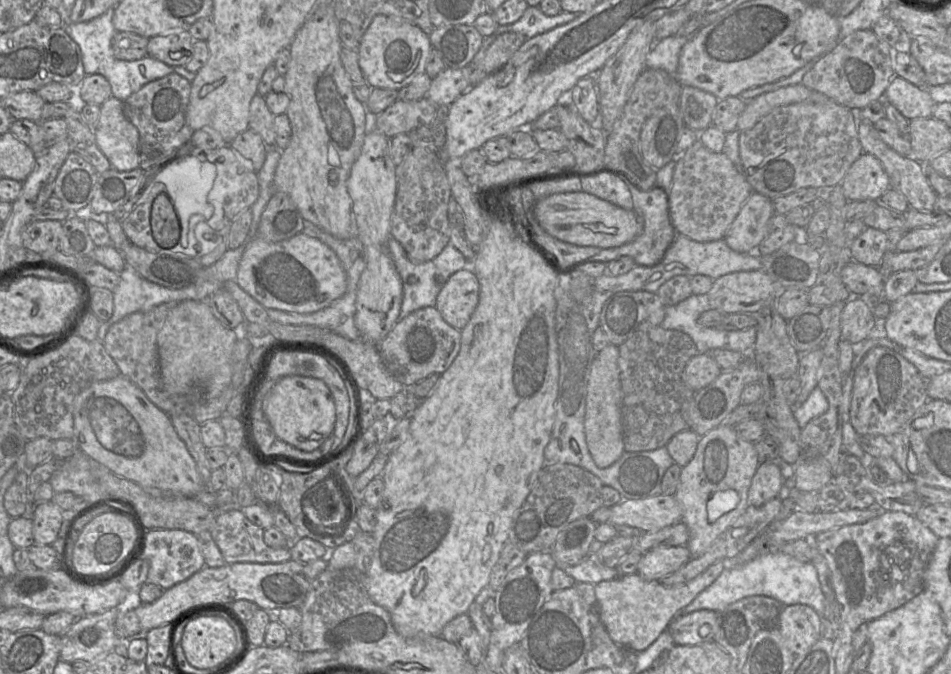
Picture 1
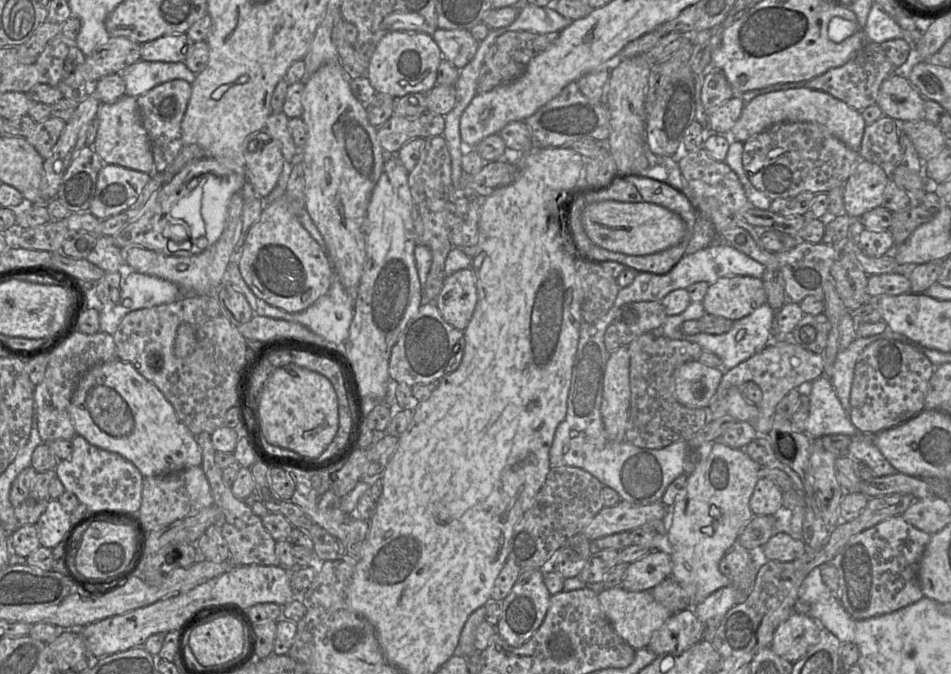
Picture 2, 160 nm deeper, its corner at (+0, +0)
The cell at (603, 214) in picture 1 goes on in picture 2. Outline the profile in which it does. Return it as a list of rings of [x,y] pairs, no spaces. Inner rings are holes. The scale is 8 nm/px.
[[[613,200],[588,205],[581,216],[588,238],[597,246],[626,255],[642,256],[657,253],[679,244],[686,235],[681,217],[657,204],[626,203]]]

